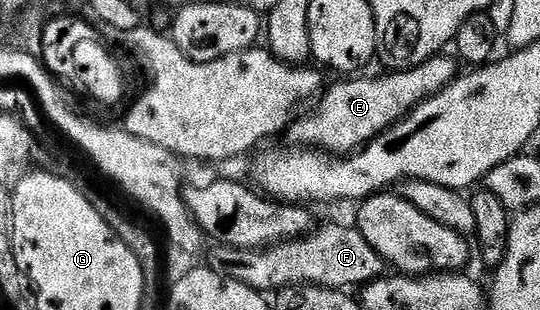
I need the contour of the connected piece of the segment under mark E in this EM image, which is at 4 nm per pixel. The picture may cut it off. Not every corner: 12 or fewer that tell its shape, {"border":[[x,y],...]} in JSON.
{"border":[[447,53],[340,78],[290,142],[350,153],[461,71]]}

